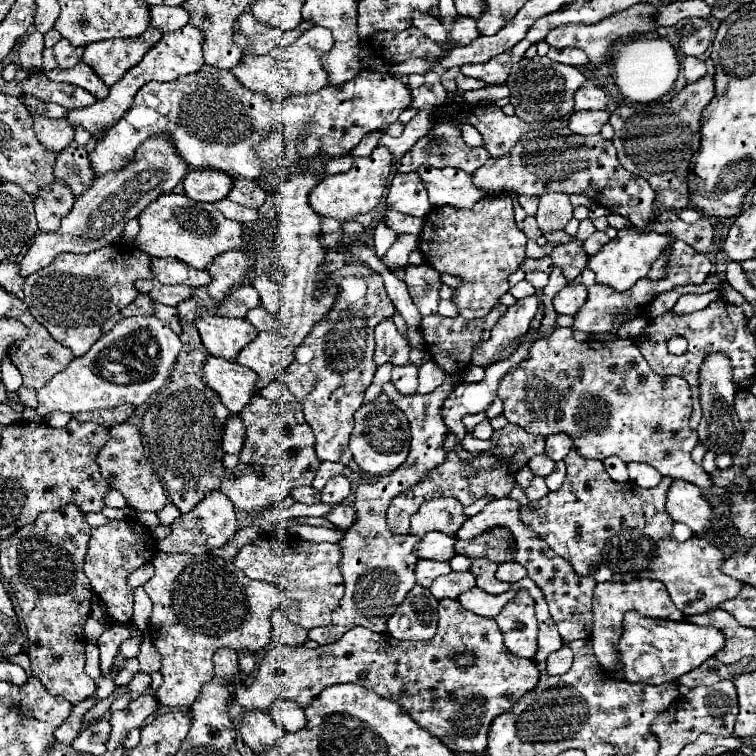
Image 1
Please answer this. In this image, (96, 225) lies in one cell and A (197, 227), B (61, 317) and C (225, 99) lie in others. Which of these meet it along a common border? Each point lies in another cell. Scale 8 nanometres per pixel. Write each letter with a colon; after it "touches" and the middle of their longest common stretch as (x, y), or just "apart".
A: touches (153, 201)
B: touches (73, 252)
C: touches (137, 151)

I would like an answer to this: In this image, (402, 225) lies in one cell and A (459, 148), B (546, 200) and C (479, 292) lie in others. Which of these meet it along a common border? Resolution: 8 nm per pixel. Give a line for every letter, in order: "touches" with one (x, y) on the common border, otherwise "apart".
A: apart
B: apart
C: touches (422, 227)

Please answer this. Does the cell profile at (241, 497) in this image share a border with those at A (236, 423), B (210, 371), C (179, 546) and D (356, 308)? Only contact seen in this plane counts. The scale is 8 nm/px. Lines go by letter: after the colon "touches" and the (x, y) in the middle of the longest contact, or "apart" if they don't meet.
A: touches (244, 434)
B: touches (247, 403)
C: touches (227, 498)
D: touches (310, 427)

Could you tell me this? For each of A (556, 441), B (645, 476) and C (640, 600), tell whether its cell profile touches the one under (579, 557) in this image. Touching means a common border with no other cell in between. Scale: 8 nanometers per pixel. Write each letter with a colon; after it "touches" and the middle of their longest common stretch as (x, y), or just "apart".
A: touches (567, 453)
B: touches (644, 486)
C: touches (649, 579)

